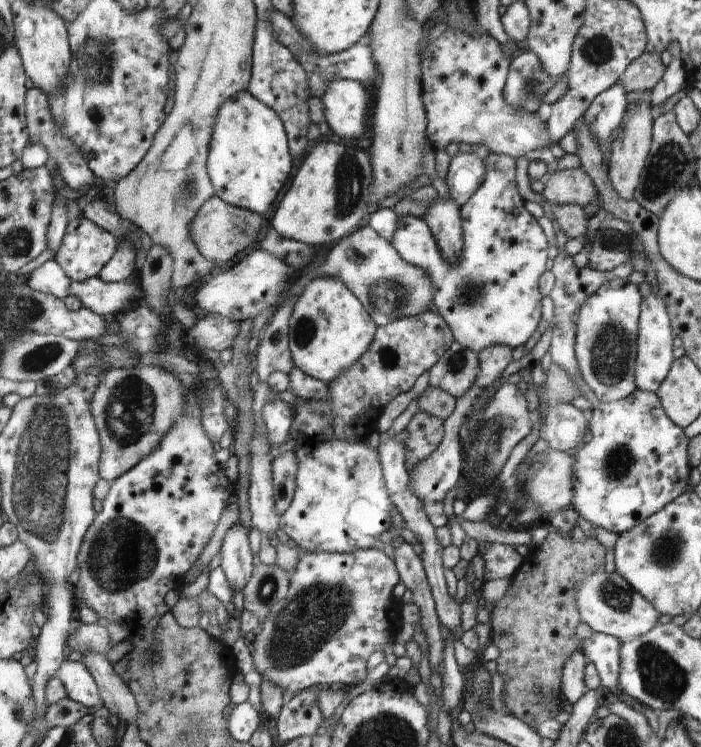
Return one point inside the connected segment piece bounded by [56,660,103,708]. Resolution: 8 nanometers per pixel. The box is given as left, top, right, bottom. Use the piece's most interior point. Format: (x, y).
(83, 687)

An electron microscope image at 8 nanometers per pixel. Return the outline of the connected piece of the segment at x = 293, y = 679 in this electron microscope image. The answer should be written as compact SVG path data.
M292 539L284 545L298 548L300 564L290 575L288 592L271 605L260 632L250 636L254 647L251 654L253 664L262 678L281 687L284 702L301 690L318 684L341 686L347 690L353 688L366 680L368 658L375 652L384 652L402 630L400 600L398 594L394 594L394 590L398 590L398 583L402 582L397 565L379 545L350 554L304 551Z

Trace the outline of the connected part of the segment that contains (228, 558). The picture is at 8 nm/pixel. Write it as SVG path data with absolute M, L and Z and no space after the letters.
M235 523L226 531L220 549L221 569L234 592L243 592L252 576L252 551L250 551L249 530Z

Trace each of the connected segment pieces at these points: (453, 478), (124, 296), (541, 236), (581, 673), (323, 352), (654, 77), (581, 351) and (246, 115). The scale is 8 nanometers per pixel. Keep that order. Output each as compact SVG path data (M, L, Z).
M472 386L468 392L456 400L454 412L444 420L445 436L439 448L432 456L425 458L417 468L412 468L409 472L410 490L422 501L424 510L428 514L428 520L434 526L446 526L448 516L444 514L444 496L446 494L436 494L436 486L440 484L442 478L446 478L446 492L456 487L456 482L460 478L460 444L458 444L458 428L464 424L466 418L472 413L473 406L478 402L482 389Z
M132 273L127 281L106 282L101 276L86 282L74 281L70 286L70 296L80 296L84 307L106 316L121 315L132 305L140 294L139 275Z
M485 152L483 159L486 163L484 184L470 202L466 201L466 206L460 207L464 250L458 264L451 263L441 253L437 239L422 217L398 216L396 232L389 240L406 262L429 272L435 287L433 303L436 310L449 323L454 341L476 354L498 344L511 349L526 346L530 336L538 334L538 326L542 326L542 302L546 302L546 298L542 298L542 274L550 270L551 244L550 234L546 234L542 222L530 214L530 206L526 206L526 198L522 198L522 190L518 190L518 158Z
M582 650L573 653L566 662L565 674L562 677L562 694L569 706L580 701L581 697L588 692L585 683L585 666L587 664L588 659Z
M334 276L314 278L298 297L289 321L289 347L296 366L322 382L336 380L366 352L377 323L353 291Z
M646 50L629 65L619 83L624 86L626 92L652 90L660 82L664 71L665 66L662 64L660 55Z
M628 277L612 278L579 304L574 336L575 355L584 382L600 402L621 401L636 390L636 334L640 334L638 318L641 318L643 304L638 288Z
M247 90L244 93L234 94L230 102L222 107L222 114L218 114L218 130L214 131L214 150L210 153L210 178L214 178L214 186L218 186L218 198L225 199L235 207L242 207L258 214L266 214L268 206L276 200L278 192L282 190L284 182L292 170L291 150L288 150L284 123L273 107L258 102L253 94Z

